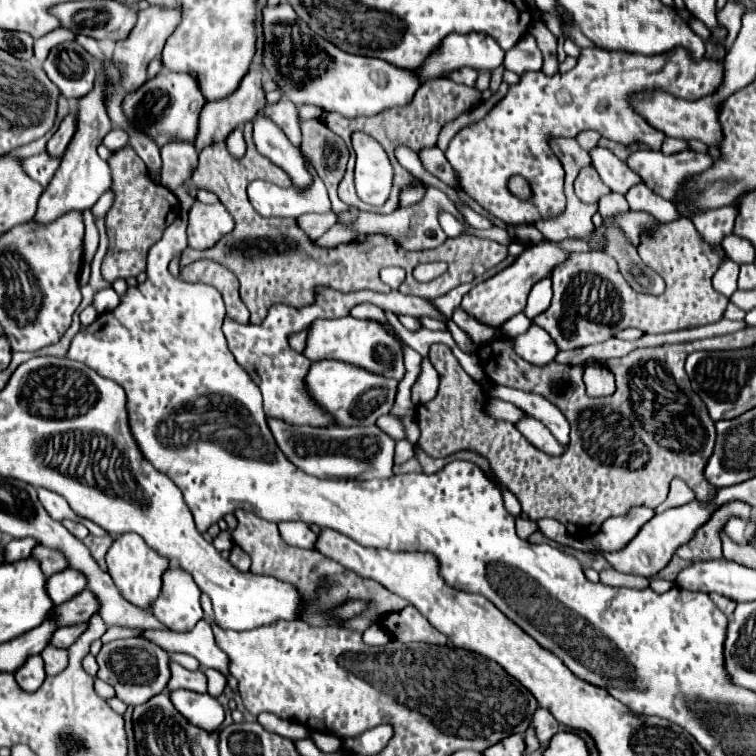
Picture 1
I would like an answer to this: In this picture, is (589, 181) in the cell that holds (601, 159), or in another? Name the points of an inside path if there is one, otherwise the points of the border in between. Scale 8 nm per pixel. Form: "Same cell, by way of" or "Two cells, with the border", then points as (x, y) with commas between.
Two cells, with the border (592, 166), (594, 166), (594, 169), (598, 172), (600, 179), (611, 189), (611, 192)

